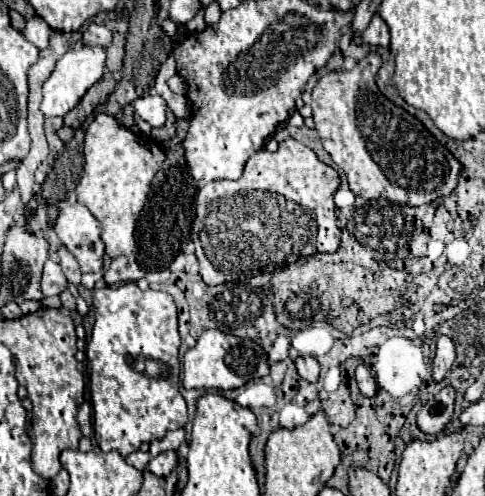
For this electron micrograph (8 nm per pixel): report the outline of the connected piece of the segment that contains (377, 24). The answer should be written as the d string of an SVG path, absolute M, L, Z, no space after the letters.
M375 15L369 23L369 27L363 31L361 39L367 43L367 45L375 45L375 47L387 47L389 45L389 27L387 23Z

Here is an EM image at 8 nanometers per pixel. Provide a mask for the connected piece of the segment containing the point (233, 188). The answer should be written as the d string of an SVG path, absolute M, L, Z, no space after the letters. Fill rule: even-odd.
M295 139L279 143L275 153L265 149L257 151L245 163L239 181L211 181L197 193L197 217L193 231L199 235L205 251L205 261L199 261L199 273L207 285L227 281L245 281L259 273L273 273L295 263L299 257L313 253L335 253L339 247L341 231L335 225L333 193L339 187L339 175L329 165L321 163L317 155Z

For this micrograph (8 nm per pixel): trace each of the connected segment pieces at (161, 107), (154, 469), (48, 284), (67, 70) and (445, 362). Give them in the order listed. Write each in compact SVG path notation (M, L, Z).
M157 93L143 95L133 101L133 107L135 107L135 115L139 115L147 123L151 123L153 127L161 127L165 123L167 105L161 95L157 95Z
M165 451L165 453L159 453L157 457L153 457L153 459L147 463L145 471L151 471L151 473L157 475L157 477L167 477L167 475L173 471L175 463L177 463L175 451Z
M47 259L43 267L43 279L41 279L41 291L45 297L59 295L67 287L67 279L61 271L61 265L53 259Z
M83 47L77 51L67 51L55 65L55 71L43 85L41 111L45 117L65 117L85 95L85 91L95 85L105 71L105 49L103 47Z
M441 335L437 339L437 353L435 353L435 361L433 361L433 379L443 381L447 371L451 369L453 361L455 361L455 345L449 337Z

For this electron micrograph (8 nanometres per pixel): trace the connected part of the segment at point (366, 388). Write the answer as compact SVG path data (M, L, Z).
M359 365L355 369L355 379L357 379L357 385L365 397L373 397L377 393L377 383L365 365Z

